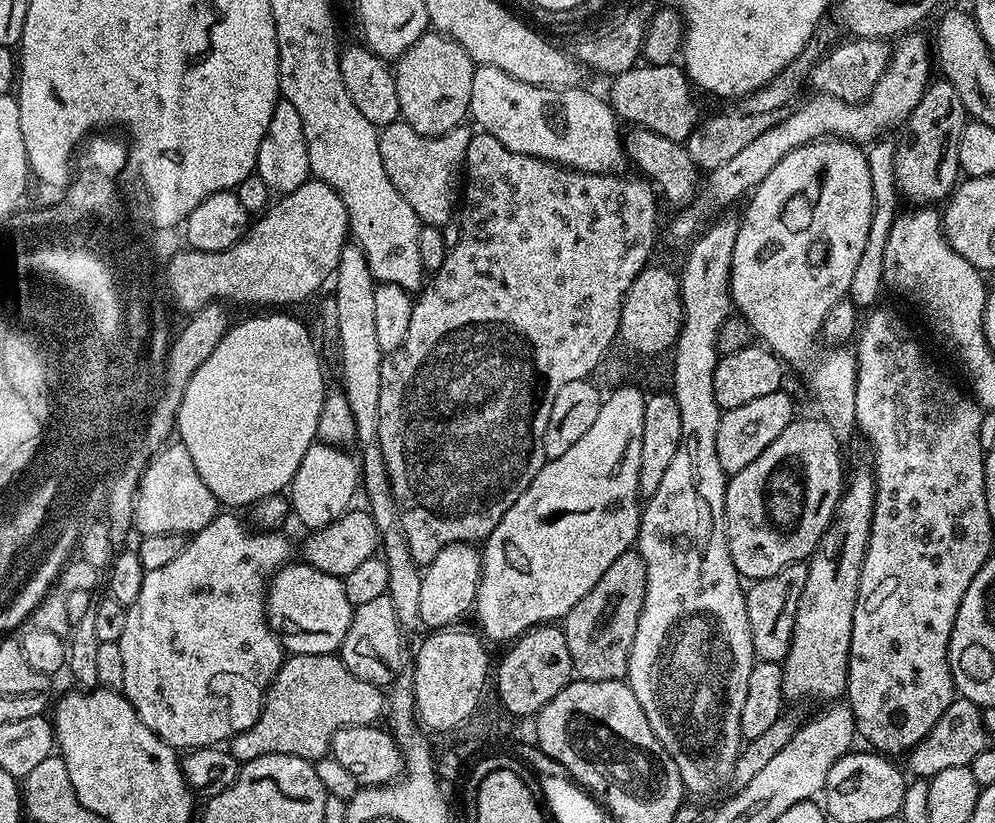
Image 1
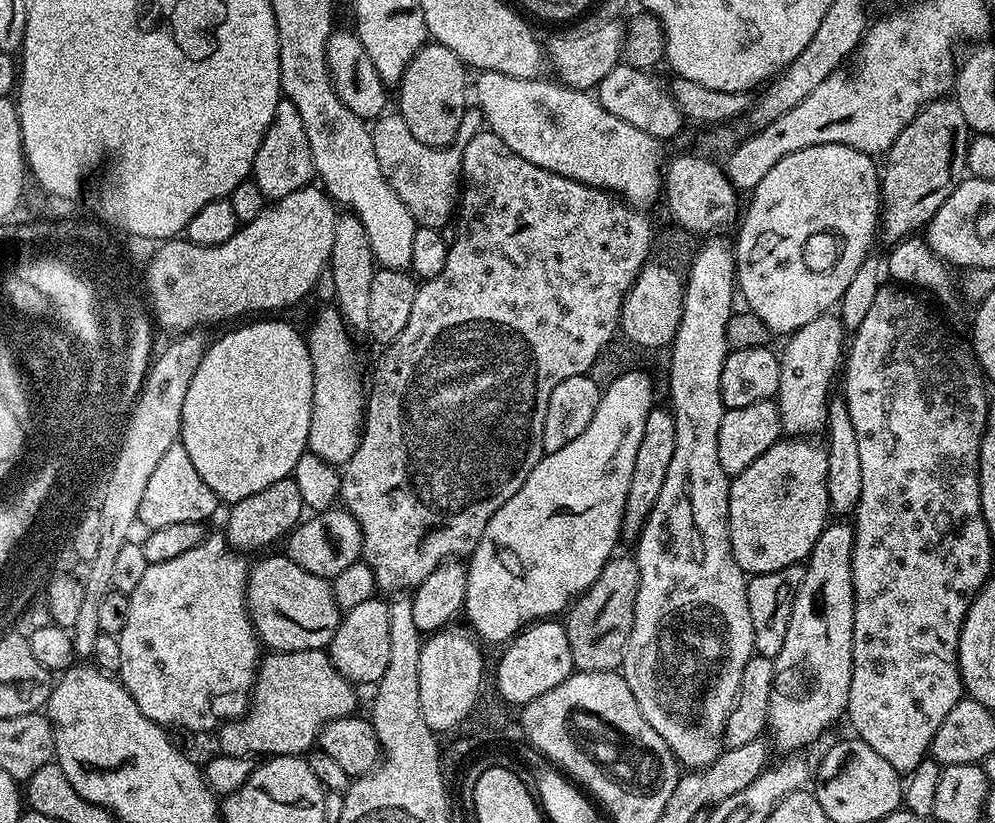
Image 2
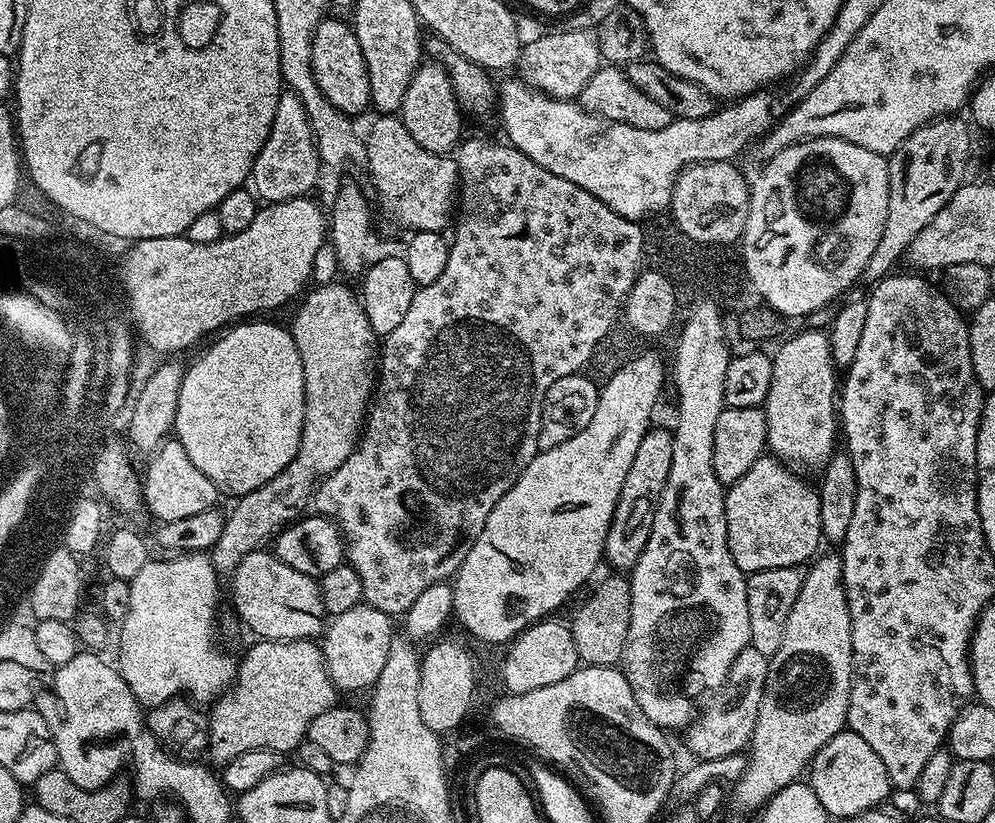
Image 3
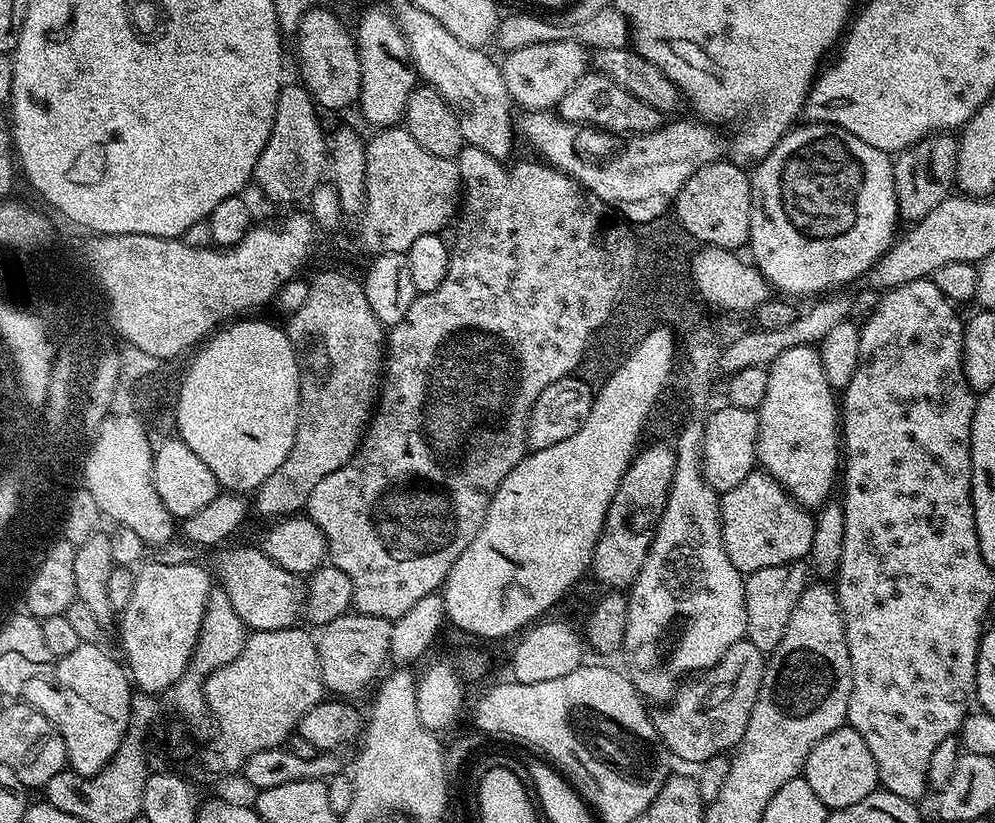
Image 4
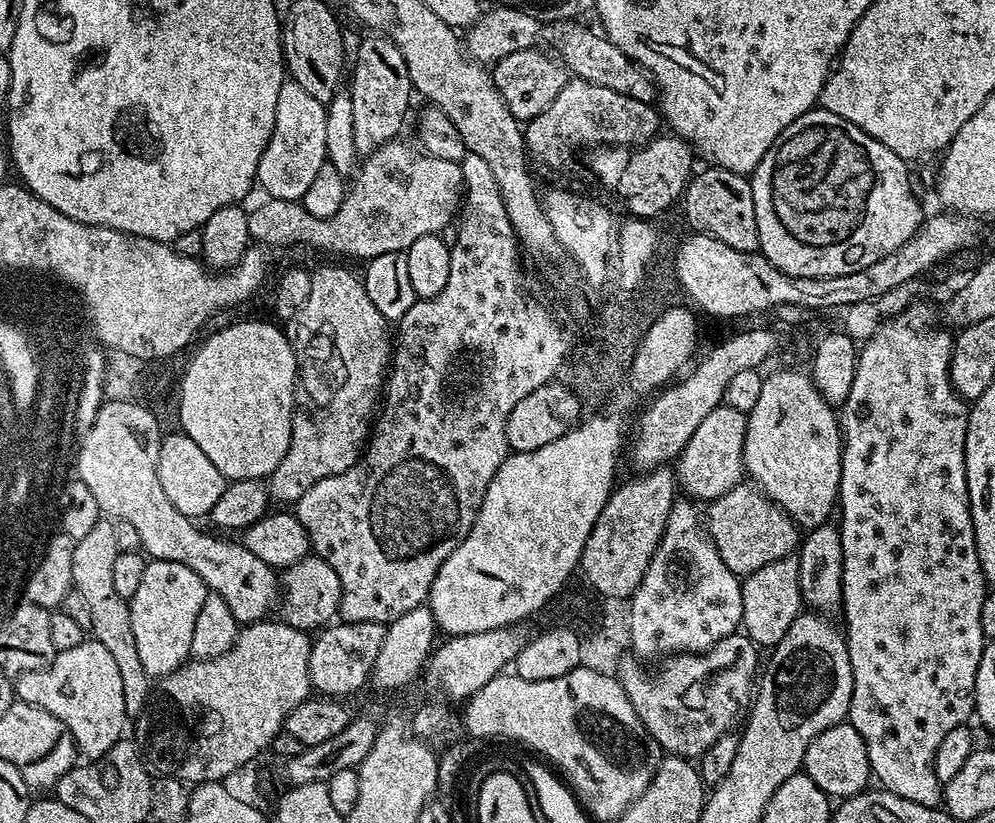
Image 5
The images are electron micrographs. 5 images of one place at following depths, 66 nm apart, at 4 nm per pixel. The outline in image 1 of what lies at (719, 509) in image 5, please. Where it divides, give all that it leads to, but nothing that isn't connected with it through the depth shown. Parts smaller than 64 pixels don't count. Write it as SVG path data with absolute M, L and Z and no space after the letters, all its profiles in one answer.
M794 418L786 430L782 430L782 434L778 434L778 438L774 438L774 442L770 442L754 462L750 462L750 466L727 477L724 529L728 535L730 558L745 581L770 578L770 574L778 574L782 566L807 561L816 551L822 534L836 513L836 504L846 480L845 469L844 472L840 469L840 448L842 441L825 420Z

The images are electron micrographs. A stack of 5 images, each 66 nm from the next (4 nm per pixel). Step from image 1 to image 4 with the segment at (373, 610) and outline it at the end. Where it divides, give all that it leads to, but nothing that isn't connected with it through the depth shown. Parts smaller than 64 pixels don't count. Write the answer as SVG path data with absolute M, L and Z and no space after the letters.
M355 610L323 625L318 632L316 649L325 689L340 698L356 698L352 696L358 695L372 679L375 681L381 675L380 667L389 663L391 633L391 620L374 618Z

